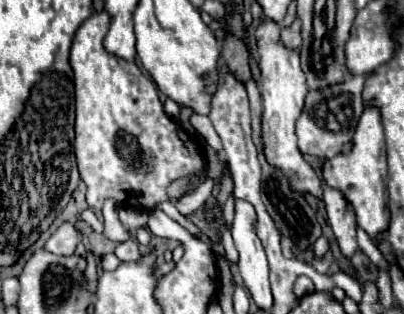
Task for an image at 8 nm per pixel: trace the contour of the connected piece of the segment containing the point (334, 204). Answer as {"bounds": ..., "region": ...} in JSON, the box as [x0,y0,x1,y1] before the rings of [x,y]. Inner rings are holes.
{"bounds":[323,187,357,259],"region":[[[325,187],[323,201],[325,201],[325,207],[327,207],[327,219],[331,223],[335,239],[339,243],[339,249],[347,259],[351,259],[357,251],[357,237],[355,237],[357,221],[355,221],[353,207],[343,197],[341,191],[331,189],[331,187]]]}

